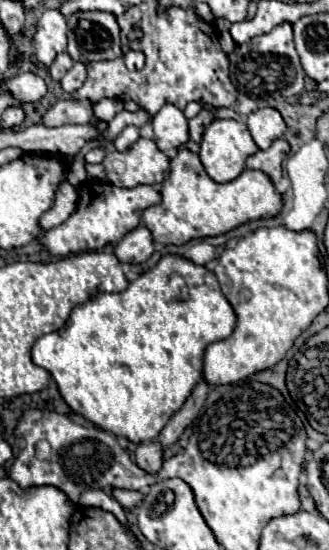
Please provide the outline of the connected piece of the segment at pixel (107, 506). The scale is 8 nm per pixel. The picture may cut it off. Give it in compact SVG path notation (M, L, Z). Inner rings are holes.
M85 491L85 493L81 495L79 503L81 503L81 505L87 505L87 507L101 507L101 509L113 513L113 515L123 523L121 505L119 505L113 497L109 497L107 493L103 493L103 491Z

